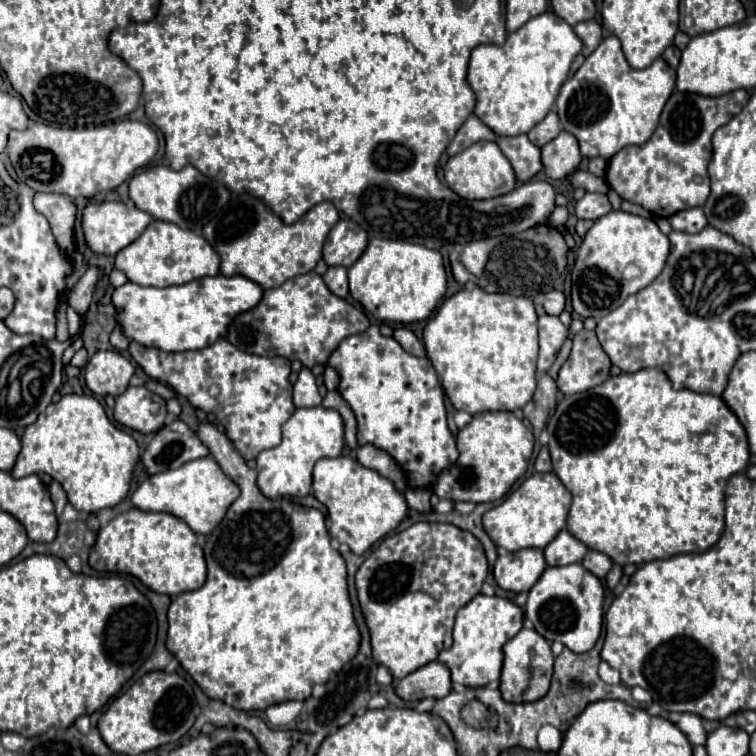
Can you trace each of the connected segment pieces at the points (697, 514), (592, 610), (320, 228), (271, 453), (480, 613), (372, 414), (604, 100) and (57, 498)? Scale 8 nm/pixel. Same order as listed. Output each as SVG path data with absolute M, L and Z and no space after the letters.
M644 368L634 374L610 376L606 382L602 382L600 386L596 386L588 392L566 396L558 404L552 418L548 420L548 434L550 434L548 448L550 448L554 472L574 496L570 514L568 514L568 532L574 534L588 548L608 554L612 558L612 562L622 564L622 566L624 564L644 564L644 562L652 562L652 560L660 560L660 558L670 558L676 554L692 554L692 552L710 550L718 542L718 538L722 536L722 530L724 530L726 482L730 476L746 472L748 458L750 458L744 426L738 422L736 414L728 408L728 404L720 396L700 394L700 392L692 392L688 388L674 388L670 378L666 376L666 372L662 372L658 368Z
M582 564L546 568L540 580L528 592L526 618L532 620L534 630L548 642L562 642L572 652L588 652L602 632L604 616L604 586L600 578L588 572Z
M232 194L230 196L230 204L226 206L226 210L216 218L210 220L204 226L204 238L210 242L210 246L218 252L220 256L220 274L224 276L246 276L254 282L258 282L262 288L276 288L282 286L286 280L300 276L300 274L308 274L314 270L314 266L318 264L318 260L322 258L322 246L324 240L330 232L330 228L340 220L338 210L334 208L332 202L320 202L316 204L312 210L308 210L308 214L304 214L298 222L294 224L284 224L270 208L266 208L266 204L262 200L258 200L256 196L250 194Z
M314 406L298 408L282 426L282 442L264 450L256 458L256 484L268 498L296 496L304 498L312 490L312 468L320 458L340 456L344 450L344 420L336 410Z
M478 594L466 606L462 606L456 614L454 644L452 648L442 650L438 656L438 660L450 668L452 682L478 688L498 680L504 660L502 646L522 630L522 620L522 610L512 600L500 596Z
M376 326L344 338L328 360L340 374L338 392L350 404L358 420L358 444L374 444L386 450L406 472L412 486L434 486L438 474L456 462L458 448L446 422L444 392L428 358L408 354L394 338L386 338Z
M608 36L584 60L580 70L564 82L556 106L566 132L576 136L580 152L586 158L612 158L630 144L644 144L658 126L660 112L676 86L676 70L664 58L654 60L644 70L634 70L620 48L616 36Z
M52 482L50 486L48 486L48 492L50 492L50 496L52 496L52 502L54 502L54 506L56 506L56 514L60 516L62 514L62 510L64 510L64 506L66 506L66 492L64 492L64 488L60 486L60 482Z

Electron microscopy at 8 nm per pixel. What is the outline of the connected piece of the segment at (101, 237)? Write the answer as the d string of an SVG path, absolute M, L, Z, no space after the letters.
M102 202L102 204L94 204L94 206L84 208L84 212L82 212L82 230L86 234L88 246L94 252L98 252L98 254L116 254L122 248L126 248L128 244L132 244L146 230L146 226L152 220L154 218L148 212L138 210L134 206L128 206L124 202Z

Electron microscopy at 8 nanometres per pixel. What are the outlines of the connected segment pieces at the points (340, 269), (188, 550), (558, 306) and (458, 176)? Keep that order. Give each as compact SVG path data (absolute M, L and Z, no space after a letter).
M330 266L328 272L322 276L326 286L340 298L346 298L348 294L348 268L344 266Z
M130 508L100 528L90 552L90 566L98 572L120 572L136 576L158 594L182 594L198 590L206 582L206 562L192 528L166 512L144 512Z
M552 290L552 292L546 292L544 294L544 310L552 316L558 316L566 306L566 298L560 290Z
M476 142L468 150L452 156L444 166L444 176L448 186L464 200L496 198L516 188L516 176L514 176L512 164L508 162L508 158L504 158L504 154L494 142Z

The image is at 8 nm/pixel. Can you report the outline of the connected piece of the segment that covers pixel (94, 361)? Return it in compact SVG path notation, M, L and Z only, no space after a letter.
M116 350L96 352L86 364L86 386L98 396L120 396L130 378L134 374L134 366Z

